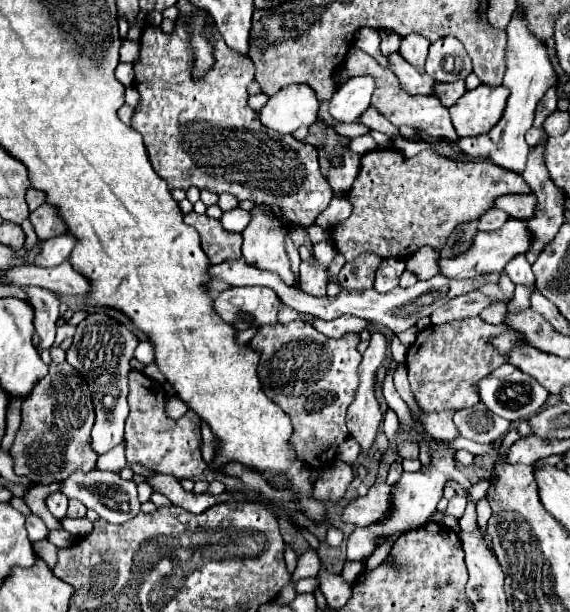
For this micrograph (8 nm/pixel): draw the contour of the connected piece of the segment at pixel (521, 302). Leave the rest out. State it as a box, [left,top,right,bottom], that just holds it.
[511,285,531,311]

